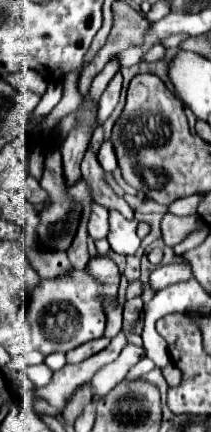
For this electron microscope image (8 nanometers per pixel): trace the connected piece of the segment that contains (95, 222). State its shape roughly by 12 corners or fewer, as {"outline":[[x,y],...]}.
{"outline":[[93,204],[89,218],[89,236],[107,238],[109,210]]}

